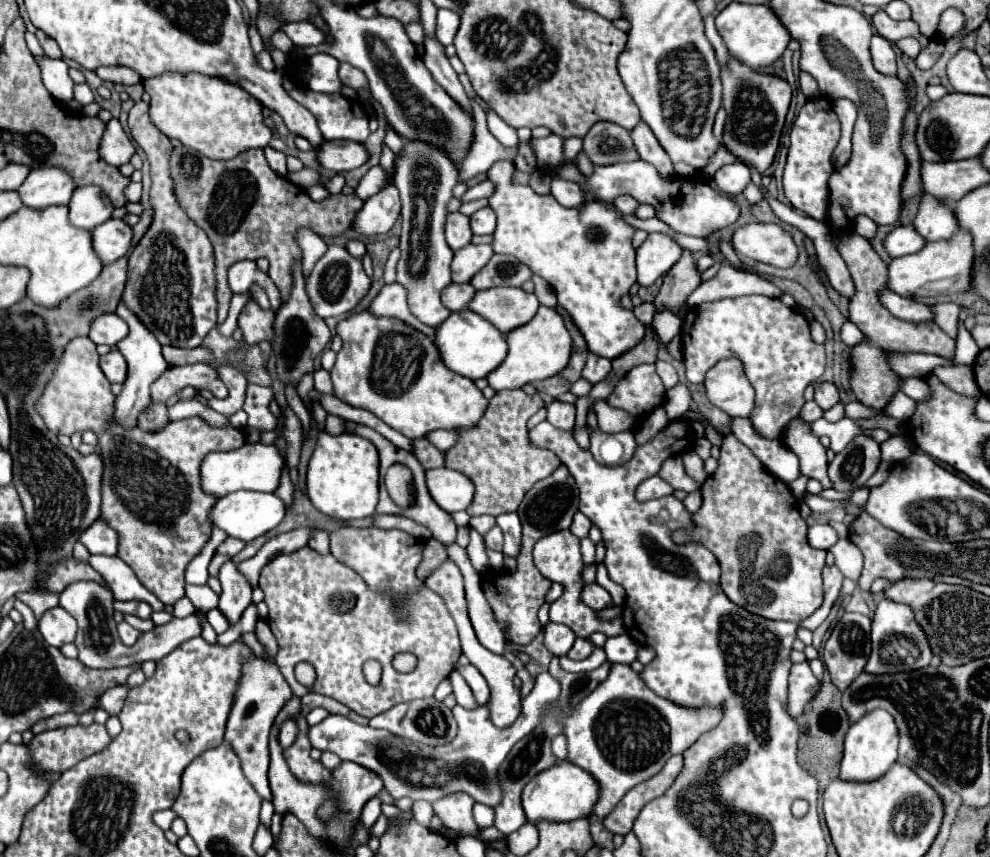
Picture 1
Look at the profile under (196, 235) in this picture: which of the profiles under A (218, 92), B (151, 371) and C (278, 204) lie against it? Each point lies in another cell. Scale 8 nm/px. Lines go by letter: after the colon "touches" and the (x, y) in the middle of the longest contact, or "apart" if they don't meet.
A: touches (155, 124)
B: touches (142, 321)
C: touches (202, 230)

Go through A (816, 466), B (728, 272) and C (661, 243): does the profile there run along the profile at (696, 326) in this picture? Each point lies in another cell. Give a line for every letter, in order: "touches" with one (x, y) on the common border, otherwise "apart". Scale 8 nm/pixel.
A: touches (787, 424)
B: touches (734, 296)
C: apart

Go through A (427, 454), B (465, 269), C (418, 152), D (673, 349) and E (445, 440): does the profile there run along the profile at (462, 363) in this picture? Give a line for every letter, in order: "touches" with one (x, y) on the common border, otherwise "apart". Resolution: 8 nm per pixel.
A: apart
B: apart
C: touches (443, 320)
D: apart
E: apart

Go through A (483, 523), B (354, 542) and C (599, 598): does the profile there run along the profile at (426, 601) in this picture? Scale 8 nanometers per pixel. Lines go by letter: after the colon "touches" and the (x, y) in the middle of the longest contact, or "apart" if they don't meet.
A: apart
B: touches (367, 582)
C: apart

